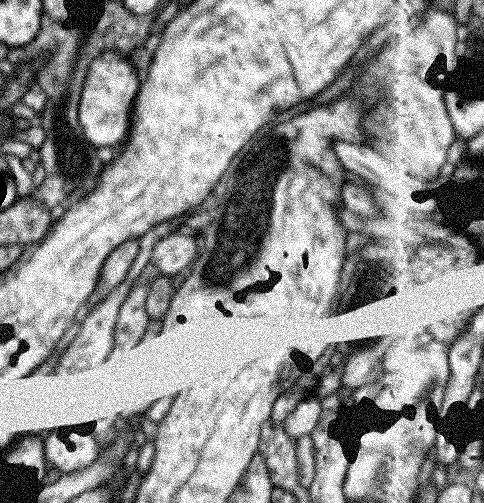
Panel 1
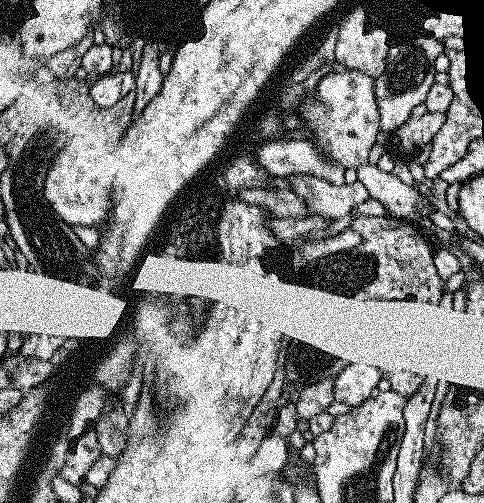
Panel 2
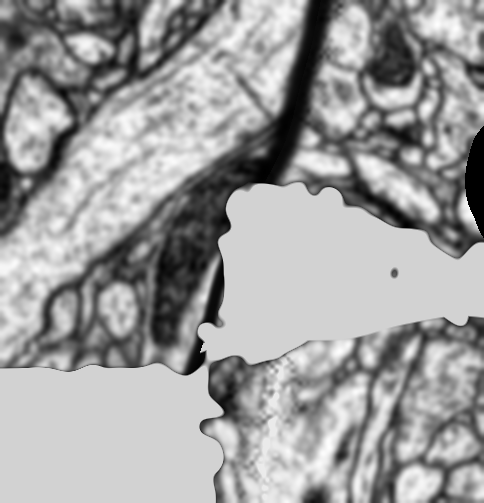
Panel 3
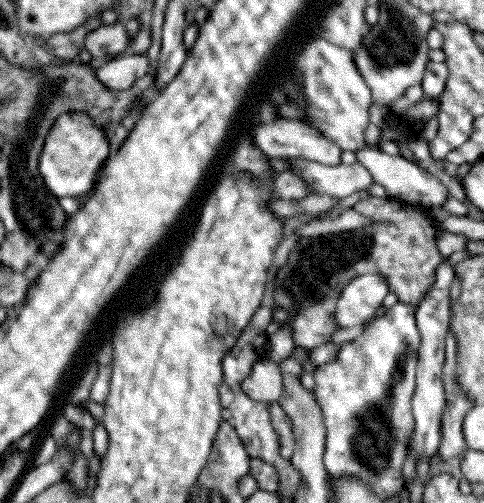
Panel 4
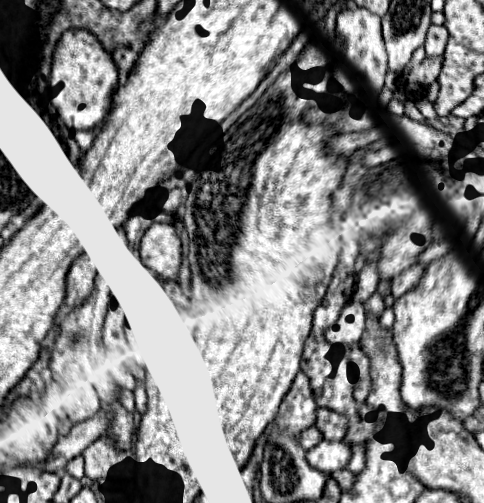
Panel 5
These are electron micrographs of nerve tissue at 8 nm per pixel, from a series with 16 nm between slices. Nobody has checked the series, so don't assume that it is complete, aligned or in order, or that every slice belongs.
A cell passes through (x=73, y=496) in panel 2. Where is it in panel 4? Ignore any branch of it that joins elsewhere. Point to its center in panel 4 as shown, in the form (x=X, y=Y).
(x=83, y=417)

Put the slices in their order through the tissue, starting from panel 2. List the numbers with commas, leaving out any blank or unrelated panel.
2, 5, 4, 1, 3

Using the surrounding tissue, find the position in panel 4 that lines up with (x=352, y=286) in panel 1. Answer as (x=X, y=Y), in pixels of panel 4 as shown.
(x=293, y=259)

